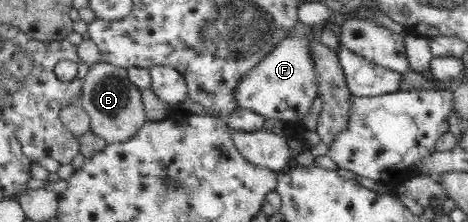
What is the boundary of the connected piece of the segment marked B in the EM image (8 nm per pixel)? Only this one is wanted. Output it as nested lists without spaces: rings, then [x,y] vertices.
[[[107,62],[90,66],[79,101],[90,116],[90,130],[109,144],[130,139],[146,121],[141,89],[131,82],[127,68]]]

